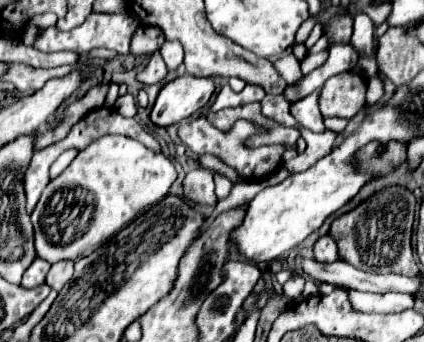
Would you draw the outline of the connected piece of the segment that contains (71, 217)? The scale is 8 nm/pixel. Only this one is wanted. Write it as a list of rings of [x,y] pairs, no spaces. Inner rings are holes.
[[[103,136],[95,140],[43,190],[31,214],[37,256],[51,264],[87,256],[145,208],[161,202],[175,178],[177,172],[171,160],[133,138]]]

